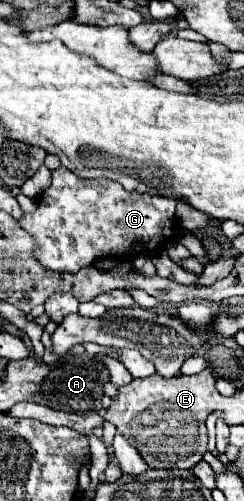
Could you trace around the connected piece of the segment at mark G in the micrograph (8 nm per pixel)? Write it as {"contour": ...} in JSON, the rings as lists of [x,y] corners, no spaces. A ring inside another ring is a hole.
{"contour":[[[59,167],[51,171],[53,181],[51,185],[41,193],[37,211],[25,213],[21,219],[17,219],[19,227],[23,227],[27,233],[31,233],[35,241],[35,259],[45,267],[53,271],[67,271],[75,273],[83,267],[91,267],[97,259],[105,257],[115,257],[119,261],[125,259],[135,259],[139,253],[153,253],[153,251],[129,251],[135,243],[141,243],[149,249],[155,249],[165,237],[171,237],[175,233],[175,199],[167,197],[155,197],[147,193],[135,193],[135,191],[125,191],[119,183],[115,181],[81,181],[75,173],[71,173],[65,167]]]}

